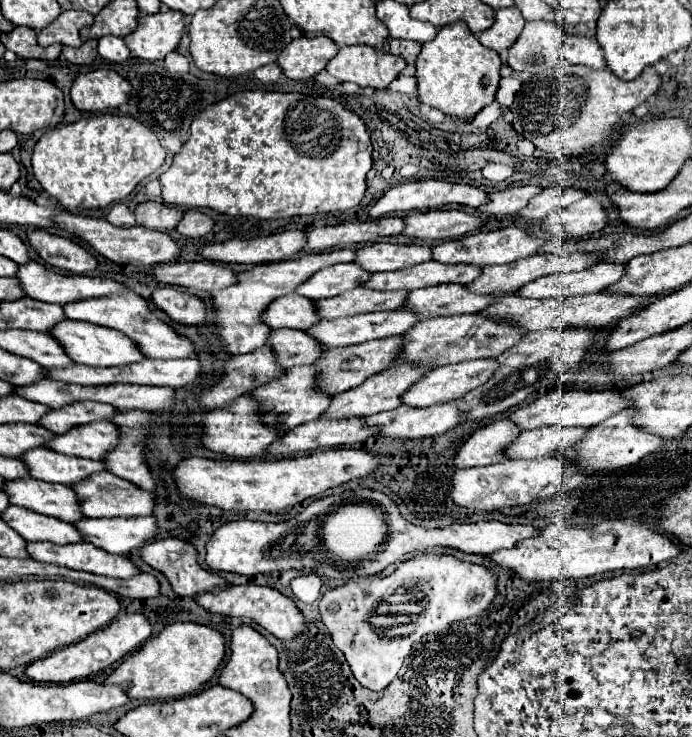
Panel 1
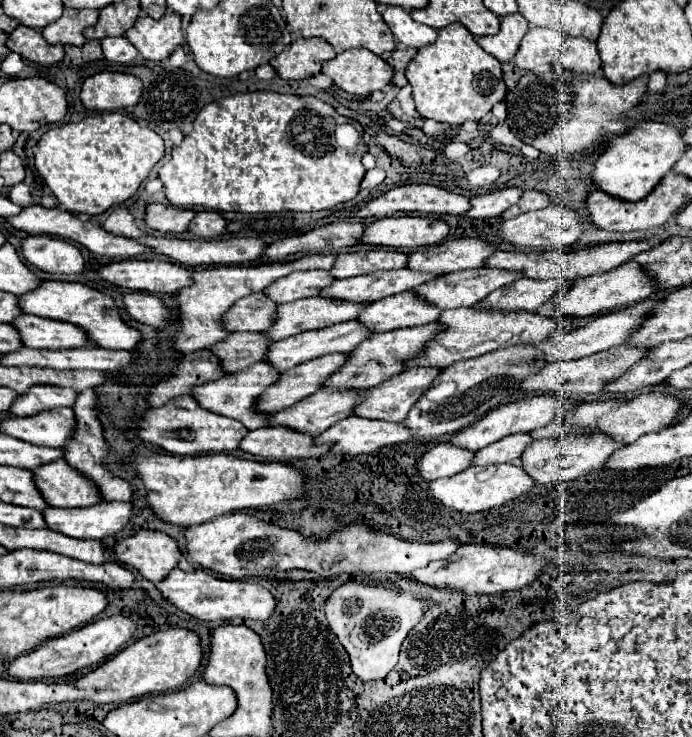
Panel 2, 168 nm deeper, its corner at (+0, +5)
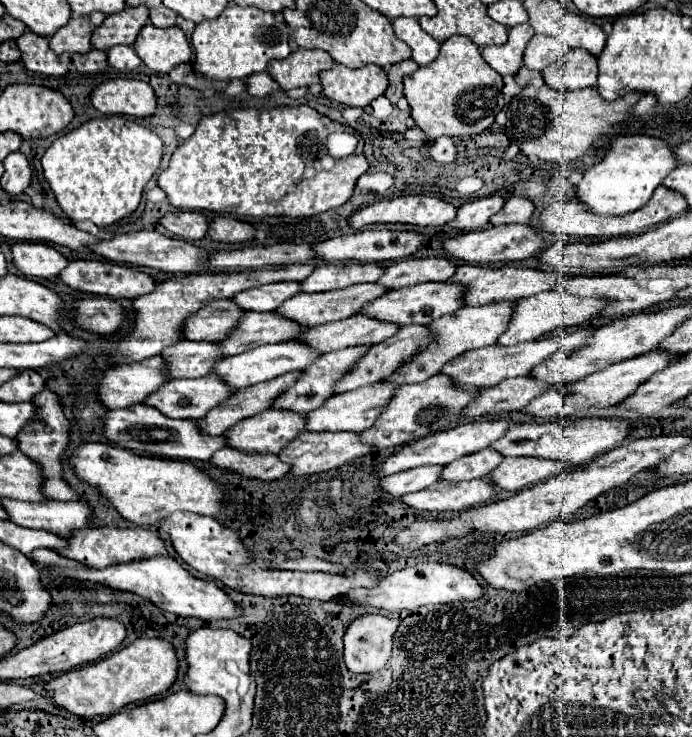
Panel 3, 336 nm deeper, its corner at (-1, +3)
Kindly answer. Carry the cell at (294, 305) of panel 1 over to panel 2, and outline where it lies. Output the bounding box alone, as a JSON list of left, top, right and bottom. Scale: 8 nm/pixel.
[223,292,275,332]

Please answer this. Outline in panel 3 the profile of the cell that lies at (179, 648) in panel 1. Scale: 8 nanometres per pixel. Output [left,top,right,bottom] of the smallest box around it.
[44,638,178,718]

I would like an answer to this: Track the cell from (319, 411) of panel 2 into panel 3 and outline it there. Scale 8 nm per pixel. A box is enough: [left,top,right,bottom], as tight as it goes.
[228,410,306,452]

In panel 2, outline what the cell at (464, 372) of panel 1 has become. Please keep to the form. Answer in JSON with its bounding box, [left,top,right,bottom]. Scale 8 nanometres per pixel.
[351,368,439,422]

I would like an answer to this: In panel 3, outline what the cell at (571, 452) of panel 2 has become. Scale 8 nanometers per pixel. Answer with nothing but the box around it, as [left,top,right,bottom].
[492,456,564,490]

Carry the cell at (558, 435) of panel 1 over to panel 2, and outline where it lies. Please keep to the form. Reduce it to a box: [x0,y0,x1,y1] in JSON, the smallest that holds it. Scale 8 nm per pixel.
[471,434,533,466]

